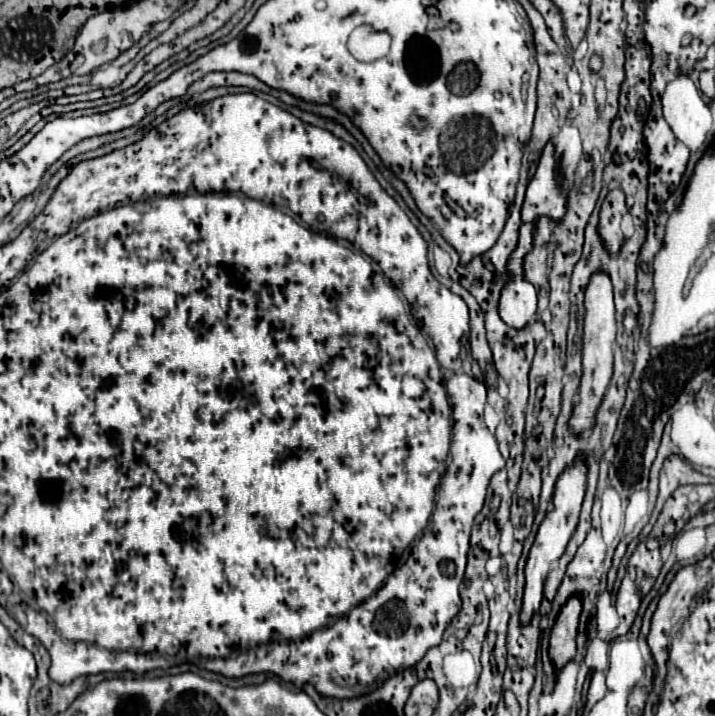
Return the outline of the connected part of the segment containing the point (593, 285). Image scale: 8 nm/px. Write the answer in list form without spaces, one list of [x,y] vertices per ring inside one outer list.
[[[594,272],[586,288],[586,316],[584,316],[584,348],[582,348],[582,382],[580,382],[580,402],[574,406],[570,428],[576,436],[590,430],[594,424],[594,414],[602,402],[606,386],[612,378],[612,346],[616,340],[616,308],[612,282],[606,272]]]

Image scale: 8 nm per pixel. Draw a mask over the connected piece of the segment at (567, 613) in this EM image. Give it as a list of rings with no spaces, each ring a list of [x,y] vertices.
[[[570,596],[556,618],[556,624],[550,634],[550,658],[556,670],[560,670],[566,662],[570,662],[576,656],[576,630],[580,612],[582,612],[580,598]]]

